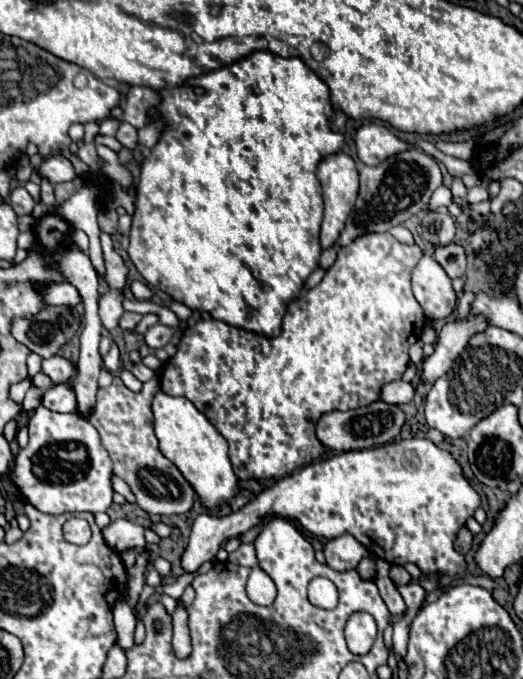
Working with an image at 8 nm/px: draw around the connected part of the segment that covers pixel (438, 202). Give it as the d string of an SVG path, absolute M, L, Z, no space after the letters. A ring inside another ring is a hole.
M442 185L439 188L437 188L432 194L428 207L430 207L430 209L435 210L441 206L448 207L452 203L453 196L450 189Z

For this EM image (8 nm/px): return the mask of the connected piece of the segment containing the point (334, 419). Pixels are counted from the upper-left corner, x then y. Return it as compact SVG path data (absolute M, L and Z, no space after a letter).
M376 401L368 407L358 407L352 411L332 411L320 417L316 435L330 451L352 451L352 449L368 449L390 443L406 421L404 411L398 405L388 405L384 401Z

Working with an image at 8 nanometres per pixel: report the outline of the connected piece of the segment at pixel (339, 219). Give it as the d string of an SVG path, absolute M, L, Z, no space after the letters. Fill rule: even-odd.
M338 151L338 153L326 155L320 161L320 165L316 169L316 177L322 183L322 197L324 197L324 221L322 221L322 231L320 231L320 243L322 243L322 249L328 249L338 239L338 235L344 227L344 221L356 201L358 171L356 171L354 159L342 151Z

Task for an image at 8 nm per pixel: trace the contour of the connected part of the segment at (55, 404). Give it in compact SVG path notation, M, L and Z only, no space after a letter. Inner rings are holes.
M54 385L44 393L42 405L52 411L72 413L72 411L76 411L78 403L76 403L76 393L70 385Z

